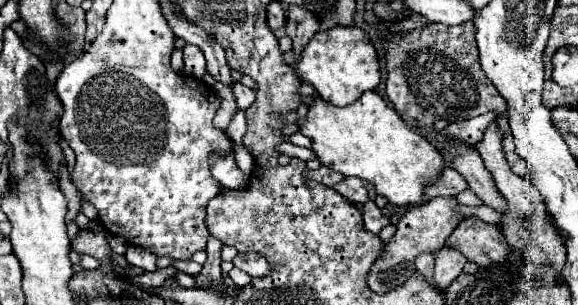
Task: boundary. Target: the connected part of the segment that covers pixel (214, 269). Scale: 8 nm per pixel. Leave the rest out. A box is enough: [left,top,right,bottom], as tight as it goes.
[195,236,223,288]

